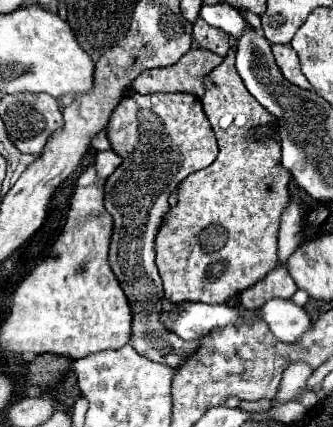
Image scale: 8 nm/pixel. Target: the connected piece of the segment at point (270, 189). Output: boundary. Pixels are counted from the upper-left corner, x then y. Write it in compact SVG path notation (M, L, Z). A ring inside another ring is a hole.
M234 48L228 50L224 62L216 68L216 72L210 74L210 80L206 80L206 94L202 96L202 106L218 138L220 154L210 166L190 174L180 184L178 204L176 208L168 210L156 236L156 266L164 284L164 298L172 304L184 302L186 298L204 304L224 304L228 298L264 280L266 274L278 264L278 226L280 216L290 200L290 172L280 162L280 140L276 120L246 90L234 66ZM204 230L216 232L218 236L218 246L212 252L206 252L202 248L200 234Z

